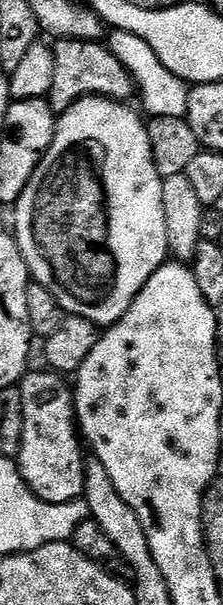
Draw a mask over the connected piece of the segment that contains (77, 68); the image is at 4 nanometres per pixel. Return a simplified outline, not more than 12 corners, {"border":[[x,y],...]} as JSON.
{"border":[[58,39],[49,101],[126,103],[137,87],[102,41]]}

